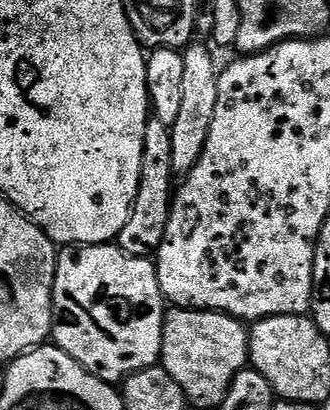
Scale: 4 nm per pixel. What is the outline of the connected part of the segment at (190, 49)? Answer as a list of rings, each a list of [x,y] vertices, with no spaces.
[[[198,44],[187,45],[182,53],[184,80],[180,82],[180,111],[176,115],[176,123],[170,126],[172,163],[175,174],[178,175],[189,174],[190,170],[196,167],[204,151],[204,143],[208,143],[208,129],[212,127],[212,118],[216,115],[216,99],[220,96],[220,83],[218,82],[220,65],[214,62],[209,44],[206,44],[208,46]]]

